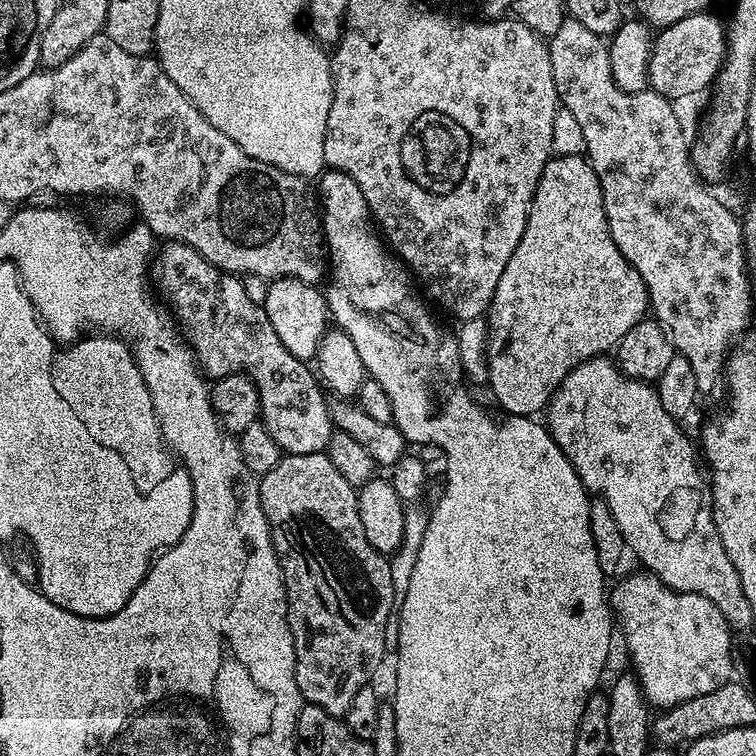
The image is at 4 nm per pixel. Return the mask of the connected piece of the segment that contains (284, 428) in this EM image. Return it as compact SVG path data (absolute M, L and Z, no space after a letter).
M170 240L161 243L153 255L150 261L150 280L155 291L159 295L161 292L168 299L167 307L205 377L217 381L232 372L241 371L252 379L260 399L260 420L266 430L270 430L270 438L278 442L281 453L293 456L324 452L327 449L334 431L332 415L328 413L329 397L315 371L305 361L294 358L286 346L282 346L282 338L274 334L274 326L270 326L270 318L266 318L263 303L256 301L255 304L252 301L251 294L244 289L245 281L241 277L223 272L188 244Z

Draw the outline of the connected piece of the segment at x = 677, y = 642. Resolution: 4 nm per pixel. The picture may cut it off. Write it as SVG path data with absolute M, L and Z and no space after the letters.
M639 571L618 581L613 592L611 589L610 608L618 621L619 631L620 628L624 631L624 644L628 647L629 658L632 659L631 671L640 683L649 705L656 710L672 708L676 704L690 702L690 698L698 698L698 694L710 694L710 690L718 690L718 686L729 683L734 676L733 633L718 606L698 594L675 592L650 571Z

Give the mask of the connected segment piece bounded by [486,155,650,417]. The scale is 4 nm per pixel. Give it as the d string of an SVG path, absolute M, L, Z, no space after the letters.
M553 155L542 170L542 178L526 218L526 230L498 286L486 313L488 330L488 383L499 407L509 416L543 413L556 387L582 362L611 353L635 324L649 311L648 291L634 266L614 246L606 222L602 190L596 171L583 155Z

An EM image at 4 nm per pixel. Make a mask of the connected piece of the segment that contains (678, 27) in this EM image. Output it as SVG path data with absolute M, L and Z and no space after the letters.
M708 10L695 12L655 33L648 67L648 87L651 91L679 102L715 85L716 75L724 65L724 56L728 52L728 34L725 21L710 13Z

